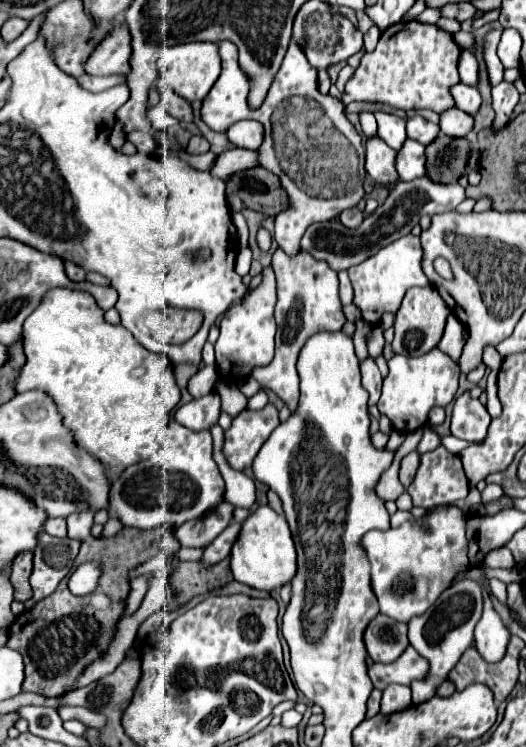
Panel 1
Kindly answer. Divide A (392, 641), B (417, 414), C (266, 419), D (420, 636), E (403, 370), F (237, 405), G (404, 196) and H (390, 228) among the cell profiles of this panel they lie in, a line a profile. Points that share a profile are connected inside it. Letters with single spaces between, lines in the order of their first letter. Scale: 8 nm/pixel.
A
B E
C
D
F
G H

